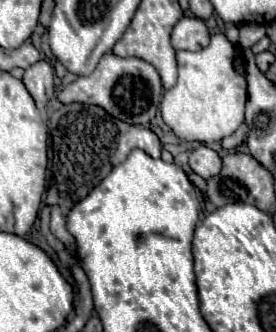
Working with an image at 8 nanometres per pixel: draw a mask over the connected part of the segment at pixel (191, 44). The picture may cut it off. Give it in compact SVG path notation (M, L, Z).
M183 17L171 33L171 43L175 49L189 49L199 51L207 47L211 41L211 35L207 31L207 25L199 17Z

